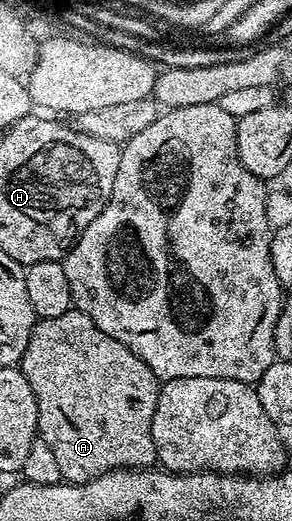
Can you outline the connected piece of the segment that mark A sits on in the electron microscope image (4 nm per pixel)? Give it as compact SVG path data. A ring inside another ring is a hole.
M72 308L61 316L38 319L23 353L21 369L37 400L38 437L49 444L49 449L53 451L64 483L82 484L114 470L151 468L156 465L151 429L160 379L132 350L125 348L121 340L113 340L113 336L101 332L101 328L97 328L89 316Z

